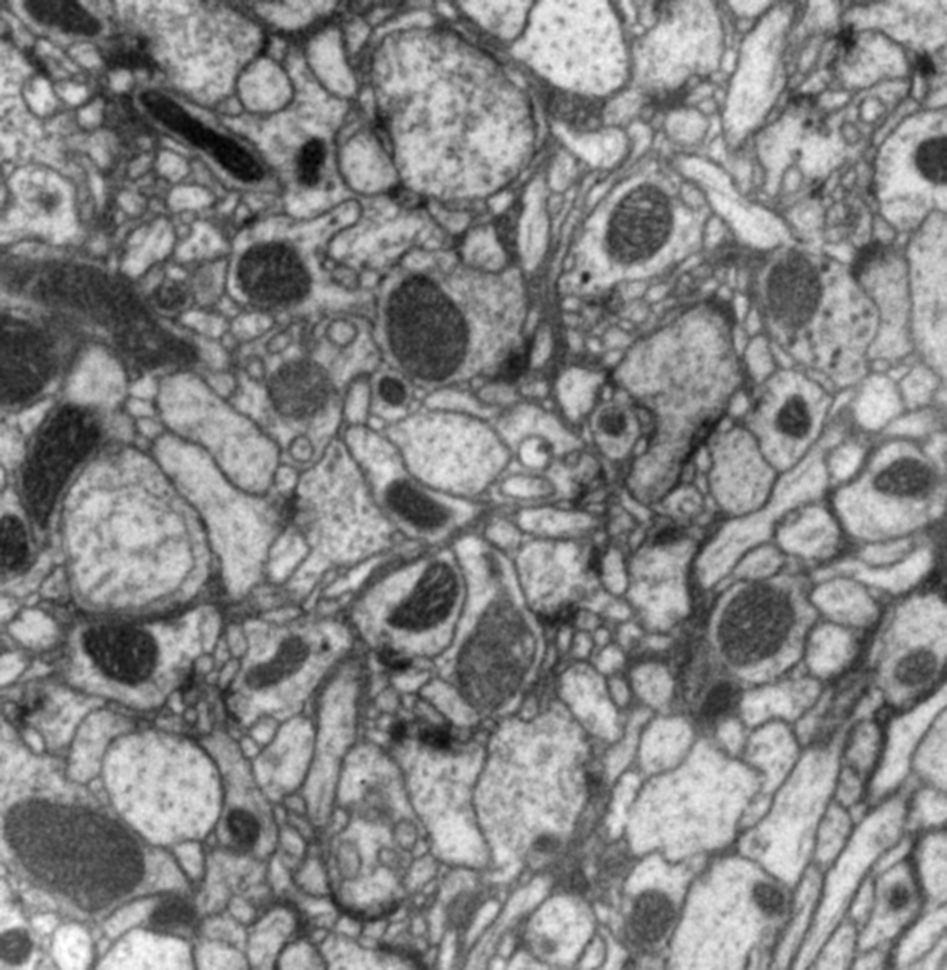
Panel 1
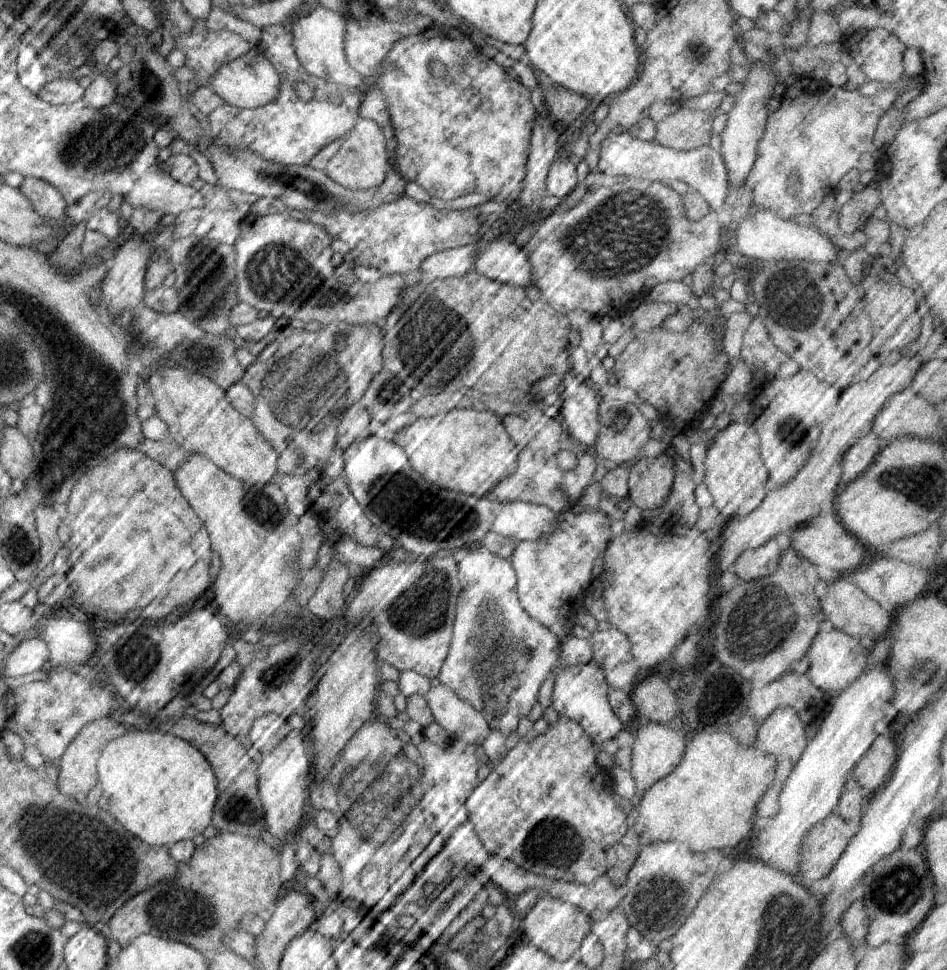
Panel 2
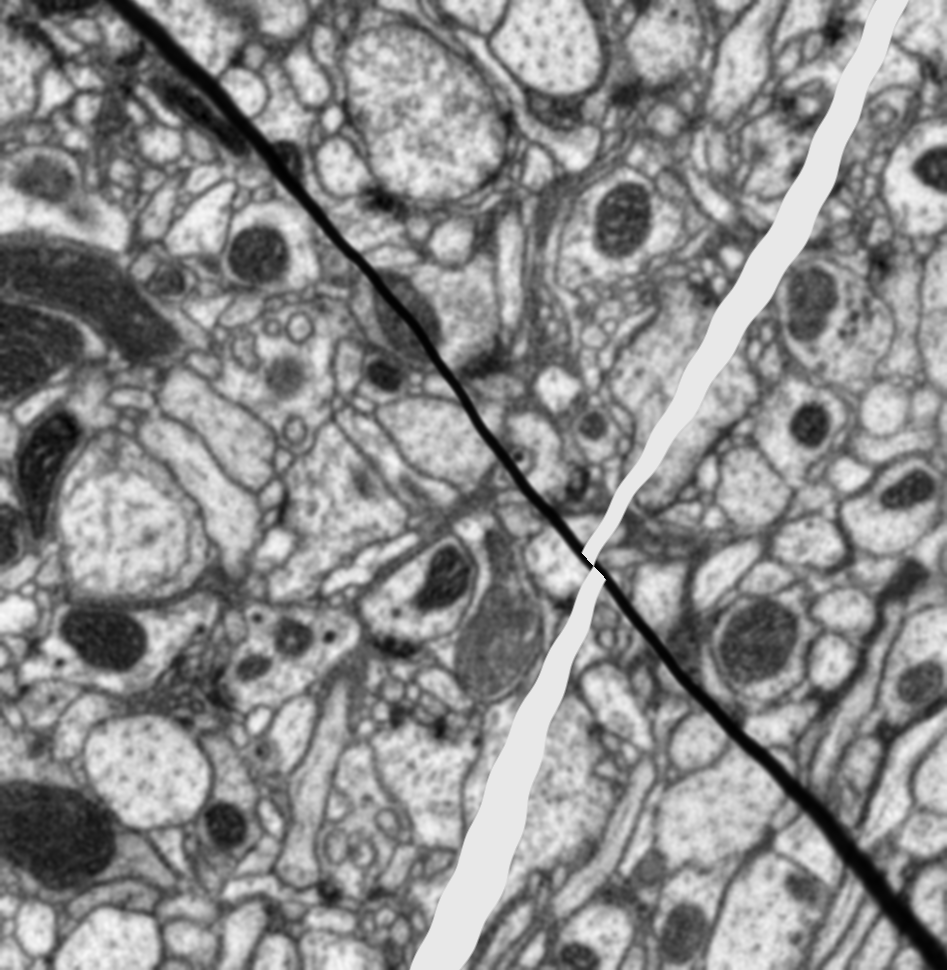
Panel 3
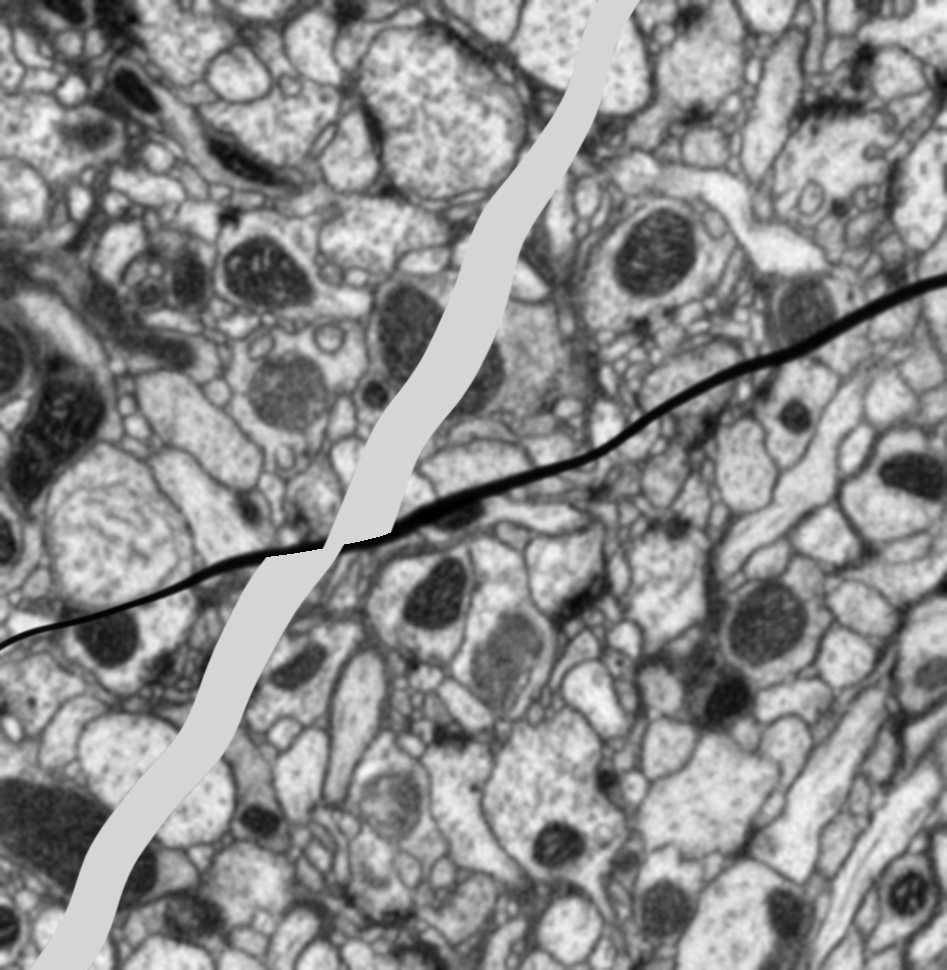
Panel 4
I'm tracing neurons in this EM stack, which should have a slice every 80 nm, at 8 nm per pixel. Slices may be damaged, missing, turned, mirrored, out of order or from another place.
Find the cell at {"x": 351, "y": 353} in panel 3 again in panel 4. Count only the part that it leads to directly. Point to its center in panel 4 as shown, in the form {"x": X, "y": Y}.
{"x": 342, "y": 422}

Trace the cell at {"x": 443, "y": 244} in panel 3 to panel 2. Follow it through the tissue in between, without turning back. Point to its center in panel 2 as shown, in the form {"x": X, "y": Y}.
{"x": 502, "y": 261}

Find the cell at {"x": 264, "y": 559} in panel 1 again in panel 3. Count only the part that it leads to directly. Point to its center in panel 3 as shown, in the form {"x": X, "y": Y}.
{"x": 232, "y": 514}

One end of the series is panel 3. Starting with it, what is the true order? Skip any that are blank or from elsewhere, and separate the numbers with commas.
3, 1, 4, 2

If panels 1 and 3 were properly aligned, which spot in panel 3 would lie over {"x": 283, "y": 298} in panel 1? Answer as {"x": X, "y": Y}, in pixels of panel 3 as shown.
{"x": 274, "y": 281}

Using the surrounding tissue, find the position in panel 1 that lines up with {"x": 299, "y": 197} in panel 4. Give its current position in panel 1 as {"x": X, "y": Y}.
{"x": 314, "y": 200}

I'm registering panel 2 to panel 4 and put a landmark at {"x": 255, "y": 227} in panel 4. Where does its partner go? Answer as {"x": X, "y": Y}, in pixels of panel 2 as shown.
{"x": 271, "y": 231}

